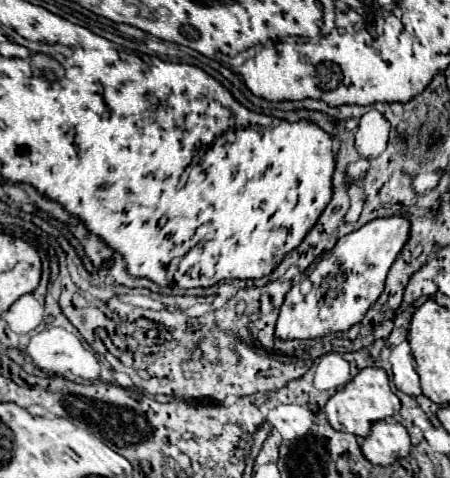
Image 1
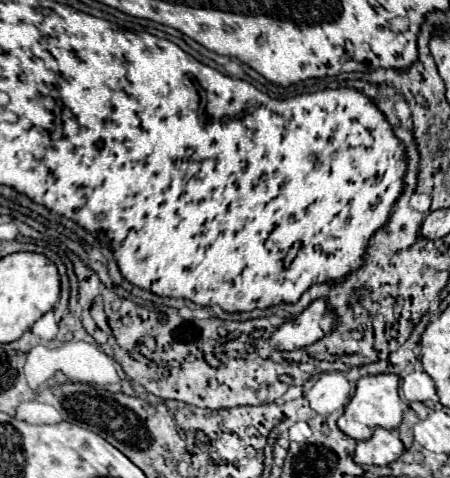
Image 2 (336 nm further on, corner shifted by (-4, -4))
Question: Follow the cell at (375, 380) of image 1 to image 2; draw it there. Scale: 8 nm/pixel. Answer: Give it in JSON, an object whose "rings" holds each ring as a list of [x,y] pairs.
{"rings":[[[376,374],[364,376],[356,384],[356,392],[344,408],[344,414],[338,418],[338,428],[354,440],[368,440],[376,428],[396,430],[403,418],[402,400],[398,396],[398,382],[396,374]]]}

